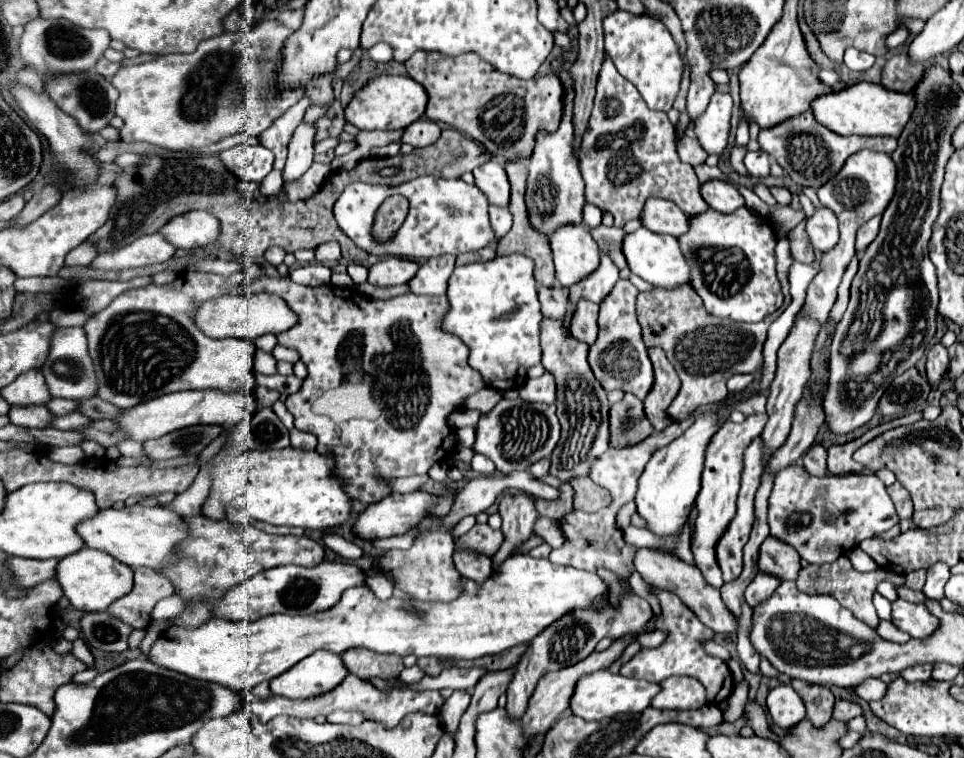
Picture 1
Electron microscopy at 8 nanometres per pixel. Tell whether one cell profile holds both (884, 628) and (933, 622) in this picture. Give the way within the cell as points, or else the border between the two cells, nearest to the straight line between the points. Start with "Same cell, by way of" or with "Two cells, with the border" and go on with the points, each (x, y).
Two cells, with the border (892, 622), (893, 625), (897, 627), (897, 629), (900, 629), (901, 631), (908, 633), (912, 637), (912, 640)

